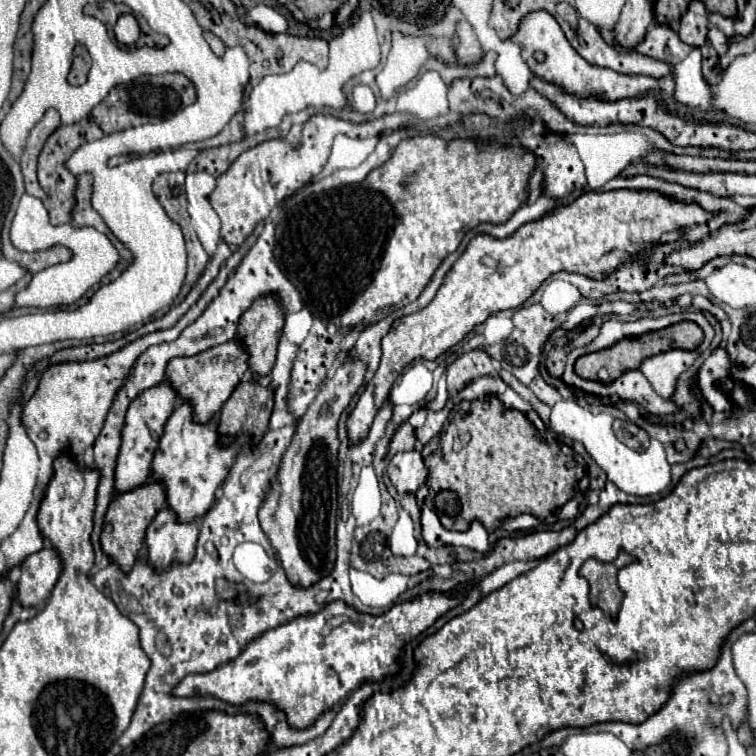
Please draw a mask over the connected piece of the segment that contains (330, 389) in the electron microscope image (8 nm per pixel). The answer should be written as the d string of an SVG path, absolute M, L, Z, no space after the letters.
M345 359L337 371L321 385L313 403L297 423L295 435L287 445L279 471L269 483L259 521L275 547L281 565L291 583L309 587L317 583L335 563L335 519L337 519L337 465L339 437L337 423L351 397L363 385L367 363L361 359Z

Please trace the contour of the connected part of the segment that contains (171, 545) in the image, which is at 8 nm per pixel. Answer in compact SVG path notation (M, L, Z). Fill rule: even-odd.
M171 507L161 509L151 525L147 527L147 559L157 569L167 567L171 561L189 563L195 555L195 545L199 537L199 523L183 523L177 519Z

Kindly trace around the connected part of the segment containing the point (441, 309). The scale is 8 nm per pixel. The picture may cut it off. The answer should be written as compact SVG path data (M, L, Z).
M589 191L569 205L555 207L541 219L521 225L511 237L497 239L487 233L477 235L447 273L437 297L425 309L395 319L389 333L383 337L381 365L347 419L351 443L367 435L399 371L413 359L439 357L491 313L523 305L525 299L557 271L575 271L591 279L605 279L617 271L619 265L633 263L649 253L649 249L655 249L663 233L701 225L711 217L717 217L717 213L705 211L695 201L683 203L659 191Z

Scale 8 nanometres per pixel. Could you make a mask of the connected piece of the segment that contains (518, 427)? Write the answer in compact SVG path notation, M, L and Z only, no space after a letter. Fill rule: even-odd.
M493 395L471 401L471 411L463 419L461 415L457 415L451 421L451 425L441 433L439 449L425 459L425 467L429 471L427 487L433 491L433 507L443 527L465 531L471 525L471 521L479 521L487 531L495 531L503 525L503 519L511 515L529 513L535 517L547 517L547 511L539 511L543 503L547 503L551 511L555 507L558 510L577 492L577 483L585 476L585 468L574 462L568 466L565 463L565 459L568 458L561 453L560 445L549 443L537 432L525 417L525 413L505 407ZM455 439L463 439L465 445L459 449L453 447ZM451 493L457 495L457 501L451 501Z

